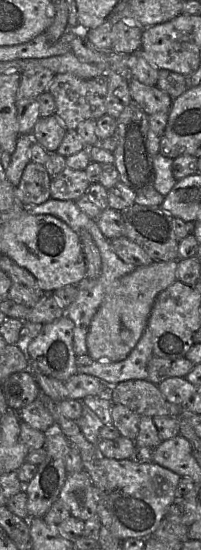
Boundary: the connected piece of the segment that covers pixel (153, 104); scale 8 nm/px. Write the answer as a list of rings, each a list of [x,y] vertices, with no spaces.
[[[129,77],[129,89],[132,101],[147,115],[168,113],[174,100],[156,85],[148,86],[131,77]]]

